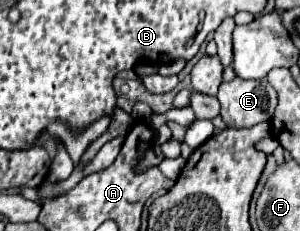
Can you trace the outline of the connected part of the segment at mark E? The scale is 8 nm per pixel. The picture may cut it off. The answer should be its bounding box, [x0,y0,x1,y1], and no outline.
[218,77,278,129]

